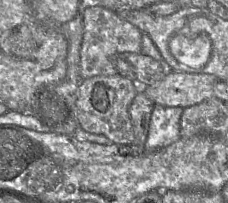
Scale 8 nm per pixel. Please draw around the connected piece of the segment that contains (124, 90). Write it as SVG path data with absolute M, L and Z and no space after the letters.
M119 74L83 79L79 84L76 99L79 127L89 133L104 135L116 144L133 144L134 134L129 108L139 90L140 87L135 82Z

